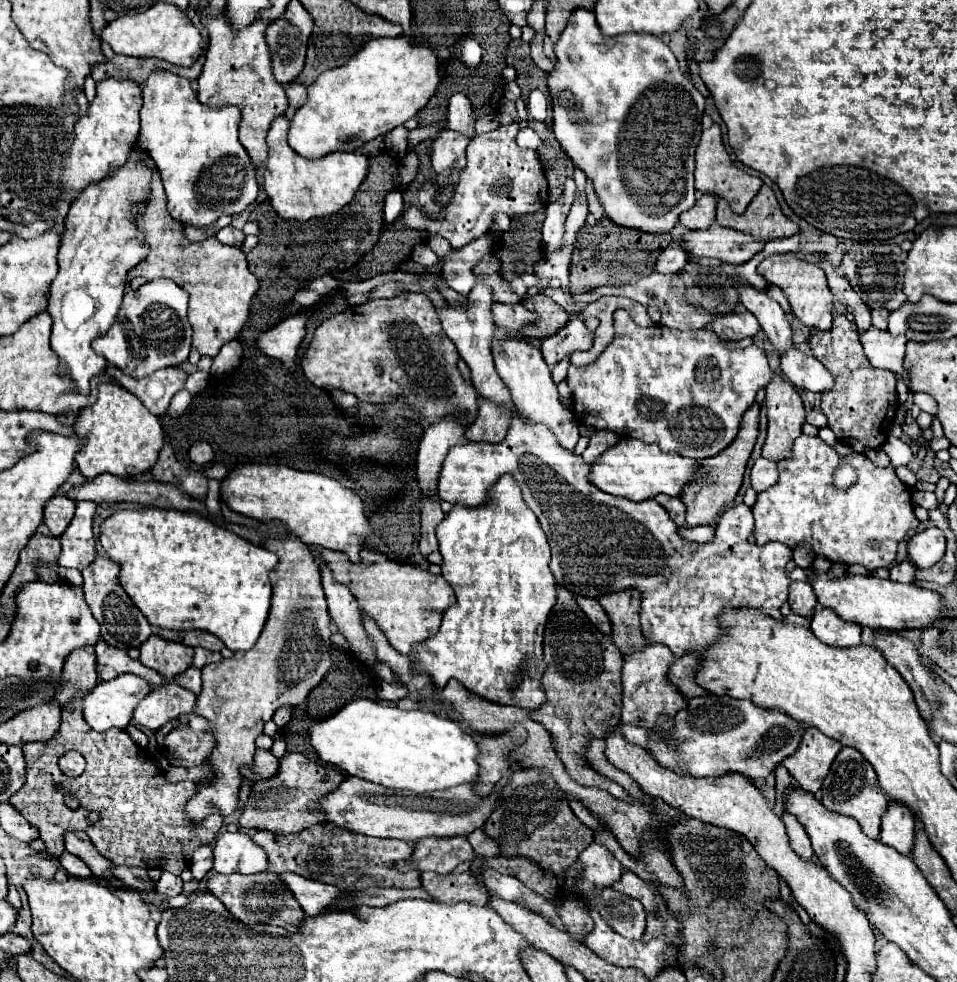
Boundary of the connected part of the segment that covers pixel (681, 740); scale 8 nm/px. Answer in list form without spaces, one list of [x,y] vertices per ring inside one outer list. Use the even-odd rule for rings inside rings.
[[[706,694],[688,700],[686,708],[676,712],[674,718],[660,716],[658,724],[650,730],[646,750],[658,764],[680,776],[708,778],[738,772],[748,780],[762,780],[798,748],[796,744],[804,728],[804,724],[782,712],[756,708],[750,700]],[[668,720],[676,720],[676,724],[666,728]]]

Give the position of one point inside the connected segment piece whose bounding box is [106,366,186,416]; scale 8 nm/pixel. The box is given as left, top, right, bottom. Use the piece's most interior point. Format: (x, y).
(155, 391)

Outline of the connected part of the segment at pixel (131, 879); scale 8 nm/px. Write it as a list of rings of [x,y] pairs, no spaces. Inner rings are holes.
[[[118,866],[118,870],[114,870],[114,876],[120,878],[128,888],[138,890],[138,892],[150,892],[156,890],[156,882],[150,882],[148,870],[146,868],[132,868],[132,866]]]

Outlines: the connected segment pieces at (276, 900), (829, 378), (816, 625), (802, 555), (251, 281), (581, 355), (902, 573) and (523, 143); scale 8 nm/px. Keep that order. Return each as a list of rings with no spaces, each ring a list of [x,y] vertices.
[[[260,872],[260,874],[210,874],[206,880],[208,892],[212,892],[228,910],[232,916],[244,920],[246,924],[256,924],[256,922],[266,922],[274,926],[284,926],[284,928],[294,928],[298,926],[306,914],[292,896],[292,892],[284,886],[278,874],[272,872]]]
[[[796,348],[788,350],[782,356],[780,368],[788,376],[788,380],[800,390],[824,394],[834,388],[834,376],[828,374],[828,368],[824,368],[824,364],[814,356],[808,356]]]
[[[820,608],[812,616],[810,624],[812,632],[816,634],[818,640],[822,640],[828,646],[858,646],[860,644],[860,626],[858,624],[848,624],[846,620],[840,620],[834,616],[832,608]]]
[[[794,548],[794,562],[796,566],[802,566],[802,568],[808,568],[814,560],[814,552],[810,548]]]
[[[146,156],[142,162],[152,170],[150,196],[144,204],[144,210],[136,216],[134,224],[144,234],[144,242],[148,244],[150,252],[128,274],[130,278],[144,276],[146,280],[170,278],[180,288],[184,288],[190,294],[188,320],[194,328],[192,346],[202,356],[216,356],[226,342],[238,338],[242,326],[248,320],[250,302],[258,292],[260,282],[248,270],[246,256],[240,248],[224,246],[214,236],[202,242],[190,242],[186,238],[184,226],[180,226],[178,220],[174,220],[166,210],[166,194],[160,184],[160,174],[156,172],[156,164],[152,164],[150,156]]]
[[[594,346],[594,348],[590,348],[588,352],[574,352],[574,354],[572,354],[572,364],[574,364],[574,366],[580,366],[580,368],[582,368],[582,366],[588,366],[602,350],[604,350],[604,348]]]
[[[904,560],[896,566],[890,568],[890,578],[894,582],[902,582],[902,584],[912,584],[916,580],[916,566],[910,562],[910,560]]]
[[[522,128],[522,130],[518,132],[516,142],[518,142],[520,148],[532,148],[532,150],[538,150],[538,148],[542,146],[540,136],[538,136],[532,128]]]

